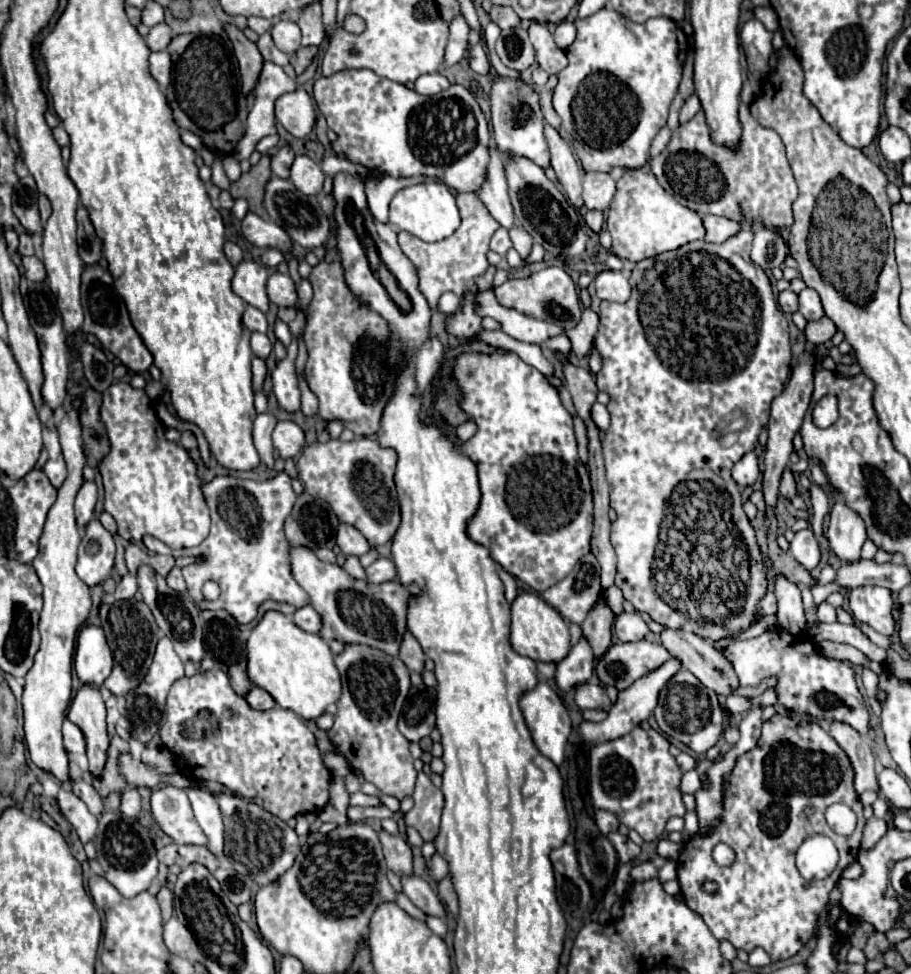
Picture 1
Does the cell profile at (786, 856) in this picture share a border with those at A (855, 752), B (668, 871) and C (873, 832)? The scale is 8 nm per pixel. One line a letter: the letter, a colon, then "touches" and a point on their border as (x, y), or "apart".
A: touches (848, 759)
B: touches (676, 870)
C: touches (861, 834)

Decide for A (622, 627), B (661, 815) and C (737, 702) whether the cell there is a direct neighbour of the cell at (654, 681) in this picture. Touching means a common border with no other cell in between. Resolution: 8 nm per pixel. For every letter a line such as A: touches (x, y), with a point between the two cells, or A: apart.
A: apart
B: touches (614, 739)
C: apart

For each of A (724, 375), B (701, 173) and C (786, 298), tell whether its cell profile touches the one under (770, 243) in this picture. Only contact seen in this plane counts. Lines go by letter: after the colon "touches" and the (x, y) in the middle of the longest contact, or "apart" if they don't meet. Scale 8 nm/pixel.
A: touches (750, 252)
B: touches (770, 227)
C: apart

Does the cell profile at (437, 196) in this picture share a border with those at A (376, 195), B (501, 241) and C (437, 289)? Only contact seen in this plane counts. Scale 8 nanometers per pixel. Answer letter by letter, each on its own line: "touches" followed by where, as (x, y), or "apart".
A: touches (405, 187)
B: apart
C: touches (441, 239)

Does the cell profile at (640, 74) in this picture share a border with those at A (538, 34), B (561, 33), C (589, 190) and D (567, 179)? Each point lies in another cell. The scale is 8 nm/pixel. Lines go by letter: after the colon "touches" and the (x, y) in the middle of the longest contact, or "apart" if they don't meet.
A: touches (567, 62)
B: touches (574, 38)
C: touches (596, 170)
D: touches (575, 155)

